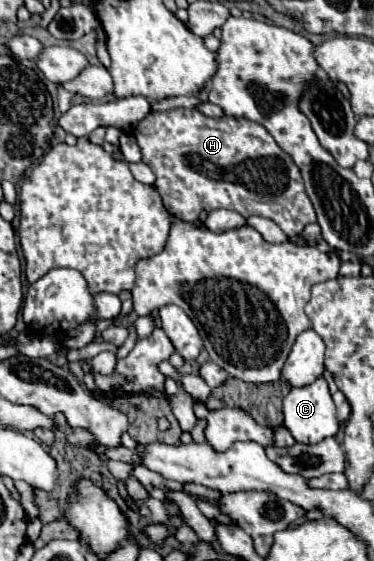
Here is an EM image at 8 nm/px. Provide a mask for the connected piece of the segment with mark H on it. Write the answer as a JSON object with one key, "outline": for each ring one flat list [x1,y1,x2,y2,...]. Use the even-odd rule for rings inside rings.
{"outline":[[170,109,160,113,150,113,146,119,138,123,134,129,136,143,142,151,142,161,154,171,156,175,156,189,164,201,166,211,172,217,184,221,196,221,200,209,214,211,214,209,232,209,242,213,244,217,260,215,268,217,288,235,300,233,306,225,316,223,314,207,304,191,304,181,300,169,294,165,292,157,280,149,274,137,258,123,248,119,236,117,206,117,196,109],[282,211,290,213,290,219,282,217]]}

